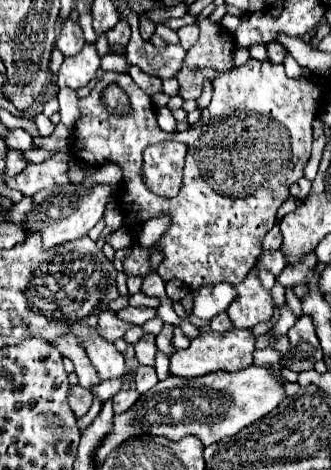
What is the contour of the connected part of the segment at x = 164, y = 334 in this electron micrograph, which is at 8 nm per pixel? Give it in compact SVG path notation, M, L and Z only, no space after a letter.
M165 323L163 329L161 329L161 333L157 335L157 349L159 349L161 353L165 353L167 357L171 357L171 353L177 351L175 345L173 345L173 331L175 331L175 325Z

